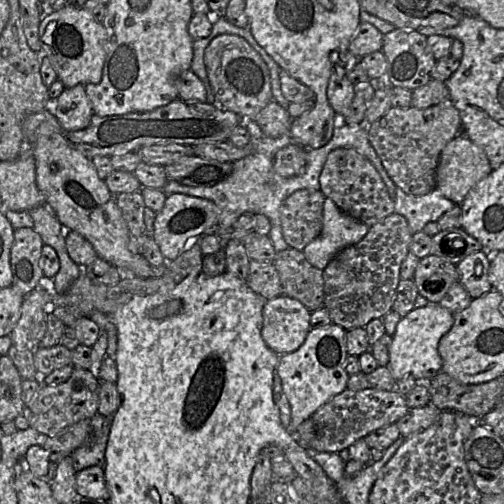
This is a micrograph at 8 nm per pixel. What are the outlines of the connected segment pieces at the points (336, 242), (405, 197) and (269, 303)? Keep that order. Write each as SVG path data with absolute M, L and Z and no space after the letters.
M325 198L322 231L302 252L312 266L323 270L337 253L362 240L368 229L368 225L345 214L330 198Z
M400 188L395 191L394 212L405 217L412 234L422 231L429 222L436 222L455 205L437 188L422 196L407 194Z
M285 295L267 300L262 310L263 341L278 355L296 351L311 329L310 314L301 302Z

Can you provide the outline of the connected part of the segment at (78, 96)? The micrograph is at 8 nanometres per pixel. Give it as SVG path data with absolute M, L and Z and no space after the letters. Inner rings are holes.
M84 84L65 88L56 100L51 100L51 104L52 109L49 107L49 112L67 131L86 128L94 114Z

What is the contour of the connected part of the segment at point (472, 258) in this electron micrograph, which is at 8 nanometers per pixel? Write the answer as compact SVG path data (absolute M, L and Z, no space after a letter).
M484 251L475 252L457 264L459 282L472 299L481 297L493 289L489 281L490 264Z

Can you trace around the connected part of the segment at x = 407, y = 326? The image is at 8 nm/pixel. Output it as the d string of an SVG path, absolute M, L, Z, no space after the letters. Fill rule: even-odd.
M430 302L423 307L414 308L402 317L396 326L393 340L389 349L389 368L392 376L398 382L405 375L412 375L415 379L431 378L442 371L442 359L438 352L441 337L446 334L454 324L454 314L442 307L439 303Z

